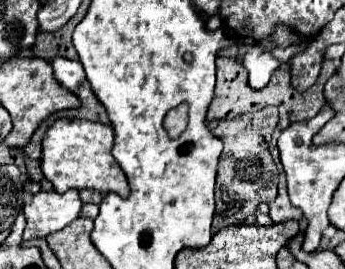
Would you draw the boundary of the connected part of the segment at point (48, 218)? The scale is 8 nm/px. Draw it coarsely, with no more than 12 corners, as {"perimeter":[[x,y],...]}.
{"perimeter":[[76,189],[38,191],[24,205],[24,239],[48,237],[78,217]]}

